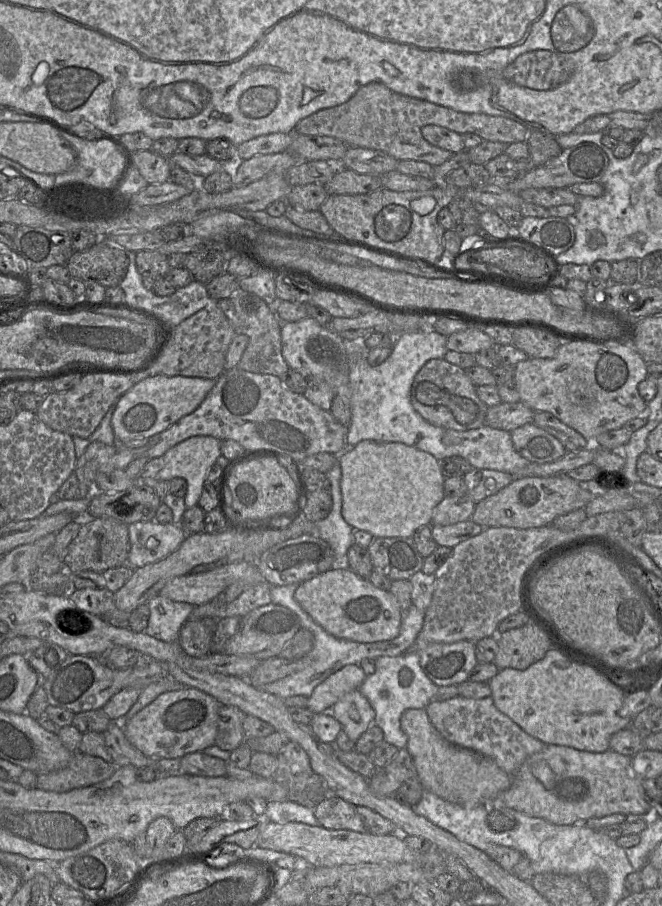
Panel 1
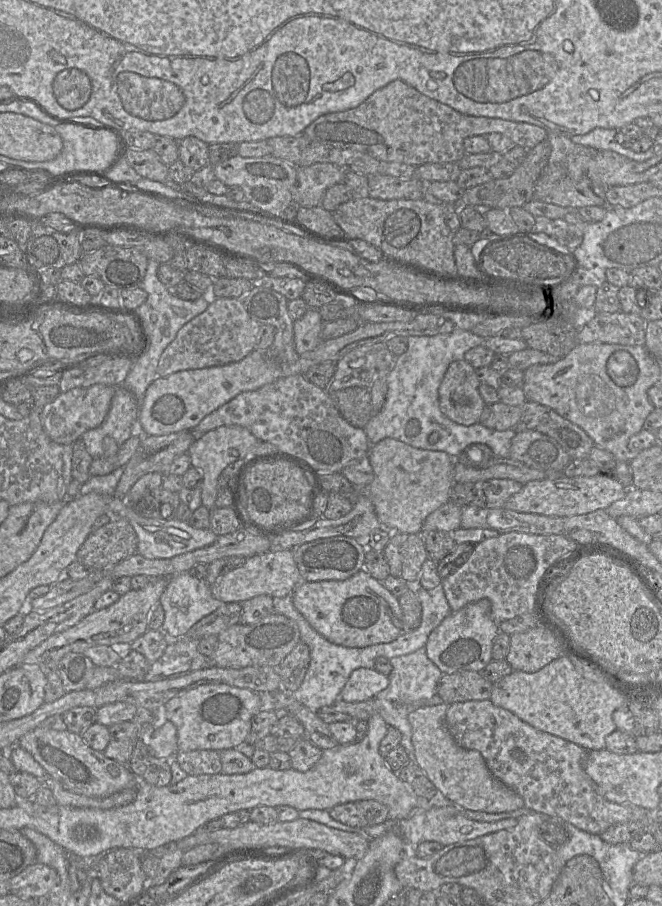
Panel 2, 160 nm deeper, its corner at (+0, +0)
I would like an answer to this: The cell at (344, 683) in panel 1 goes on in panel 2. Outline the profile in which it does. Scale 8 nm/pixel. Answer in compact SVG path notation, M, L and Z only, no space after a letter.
M358 668L349 676L339 695L339 700L355 703L373 699L377 693L387 688L388 685L388 676L374 669Z

